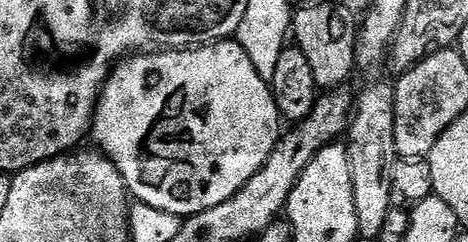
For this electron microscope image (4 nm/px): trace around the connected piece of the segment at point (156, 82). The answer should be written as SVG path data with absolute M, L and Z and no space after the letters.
M236 39L219 40L216 44L202 44L180 50L153 50L148 54L137 54L132 58L122 59L110 72L93 109L91 140L93 136L94 142L97 143L94 145L112 160L125 180L125 187L128 188L129 195L134 201L155 206L155 210L167 210L167 214L175 214L182 218L194 216L203 210L211 210L211 206L227 202L227 198L231 198L240 188L244 188L249 181L249 177L255 171L253 148L261 148L265 144L265 104L267 108L272 102L272 87L256 73L251 59Z

